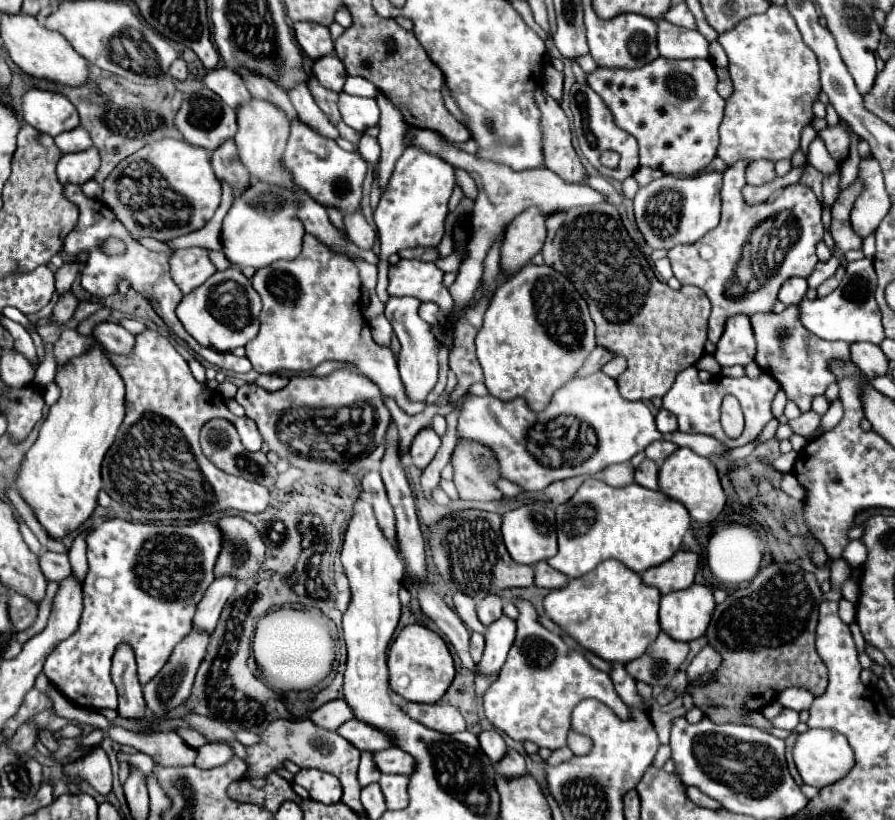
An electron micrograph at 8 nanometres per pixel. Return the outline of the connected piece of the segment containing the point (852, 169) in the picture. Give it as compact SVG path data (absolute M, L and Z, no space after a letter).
M840 121L840 125L844 125L844 127L848 129L848 133L850 133L849 158L842 165L839 182L840 189L843 191L848 188L857 178L860 157L857 149L858 135L856 135L856 133L850 129L850 125L848 125L846 121Z

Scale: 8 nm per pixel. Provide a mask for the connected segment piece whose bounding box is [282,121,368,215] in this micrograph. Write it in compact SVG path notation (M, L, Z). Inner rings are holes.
M292 121L292 131L282 161L294 173L294 181L320 205L336 207L342 215L360 211L362 183L368 173L368 163L358 153L348 153L340 149L336 141L318 135L302 121Z

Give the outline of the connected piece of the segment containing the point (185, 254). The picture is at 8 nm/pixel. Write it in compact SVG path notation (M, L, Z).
M188 247L176 249L170 255L170 277L184 295L202 285L214 271L216 267L210 263L206 249Z

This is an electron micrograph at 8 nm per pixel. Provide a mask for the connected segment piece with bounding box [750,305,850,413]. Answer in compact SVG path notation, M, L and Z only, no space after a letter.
M786 307L784 313L756 313L750 317L752 329L756 335L756 357L754 361L758 367L766 373L770 373L786 391L788 399L792 399L800 411L810 411L810 403L814 395L822 395L826 387L836 381L834 375L828 371L826 363L830 359L850 359L848 343L844 341L824 341L820 337L814 337L810 331L806 331L798 321L798 307Z

